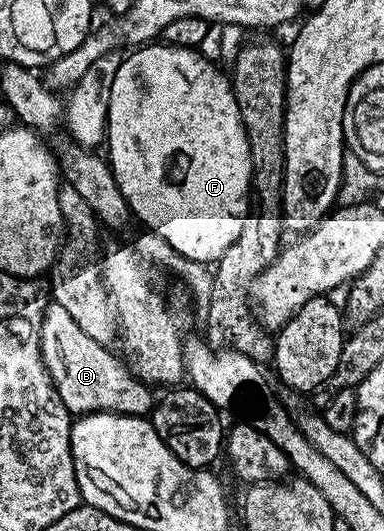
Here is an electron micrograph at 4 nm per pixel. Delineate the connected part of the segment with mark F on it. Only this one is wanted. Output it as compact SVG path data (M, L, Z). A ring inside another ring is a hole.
M148 44L135 49L124 57L121 68L113 76L113 88L109 96L107 109L107 128L105 131L105 151L109 165L117 184L121 188L121 196L125 196L132 215L144 222L146 229L152 234L161 236L178 254L188 262L200 264L218 263L219 257L228 250L241 236L241 228L249 213L249 195L251 193L251 157L249 156L249 140L245 136L245 128L241 124L241 116L237 108L235 94L226 73L223 74L211 62L206 62L194 49L168 44Z

